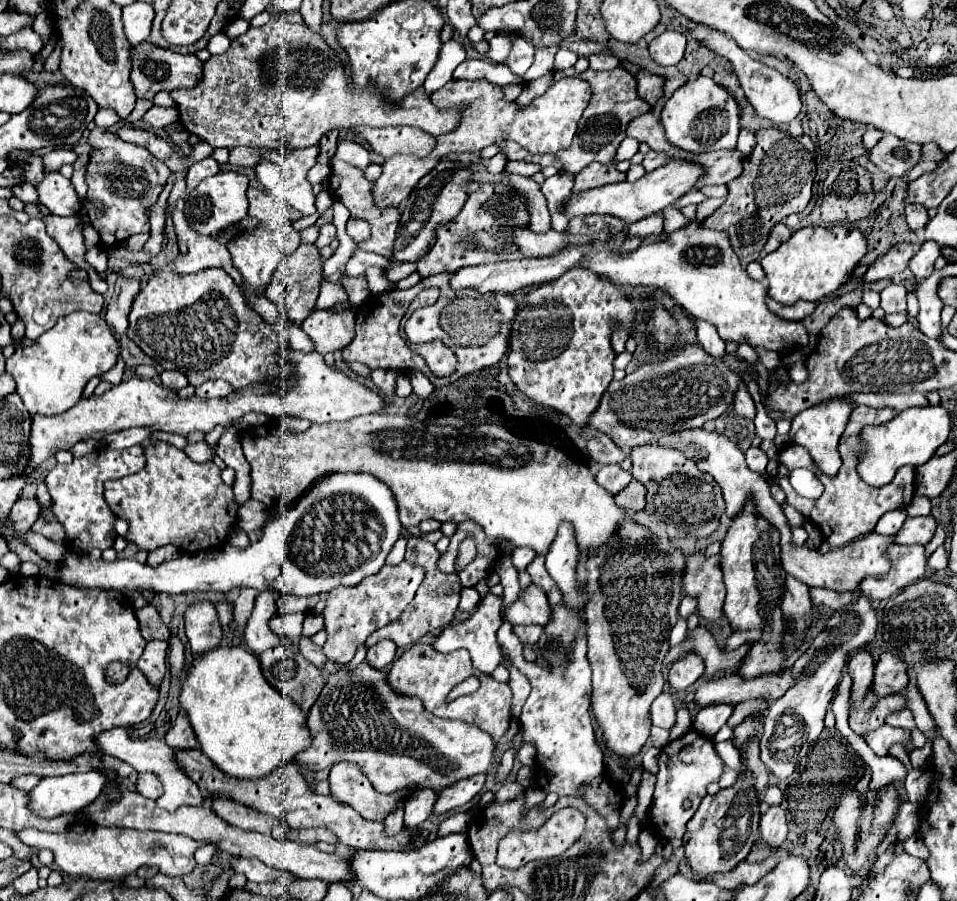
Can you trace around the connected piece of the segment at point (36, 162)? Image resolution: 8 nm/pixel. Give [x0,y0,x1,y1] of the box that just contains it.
[5,150,47,186]

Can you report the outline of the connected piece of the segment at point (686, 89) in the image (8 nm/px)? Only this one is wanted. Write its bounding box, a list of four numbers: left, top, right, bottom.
[661,76,739,154]

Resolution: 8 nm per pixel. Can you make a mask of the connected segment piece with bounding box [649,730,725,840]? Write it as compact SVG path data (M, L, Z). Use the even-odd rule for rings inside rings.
M695 730L685 732L681 738L669 742L659 756L659 772L657 772L657 782L655 782L655 794L653 802L649 806L651 822L659 830L659 838L663 840L673 840L673 838L683 838L685 834L685 824L693 818L697 812L703 796L707 794L707 784L719 782L721 774L725 770L723 760L719 758L713 740L707 736L697 734ZM691 800L693 806L689 810L683 810L683 802Z

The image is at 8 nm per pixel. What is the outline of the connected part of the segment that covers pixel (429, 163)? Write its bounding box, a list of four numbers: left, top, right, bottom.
[371,154,437,208]

